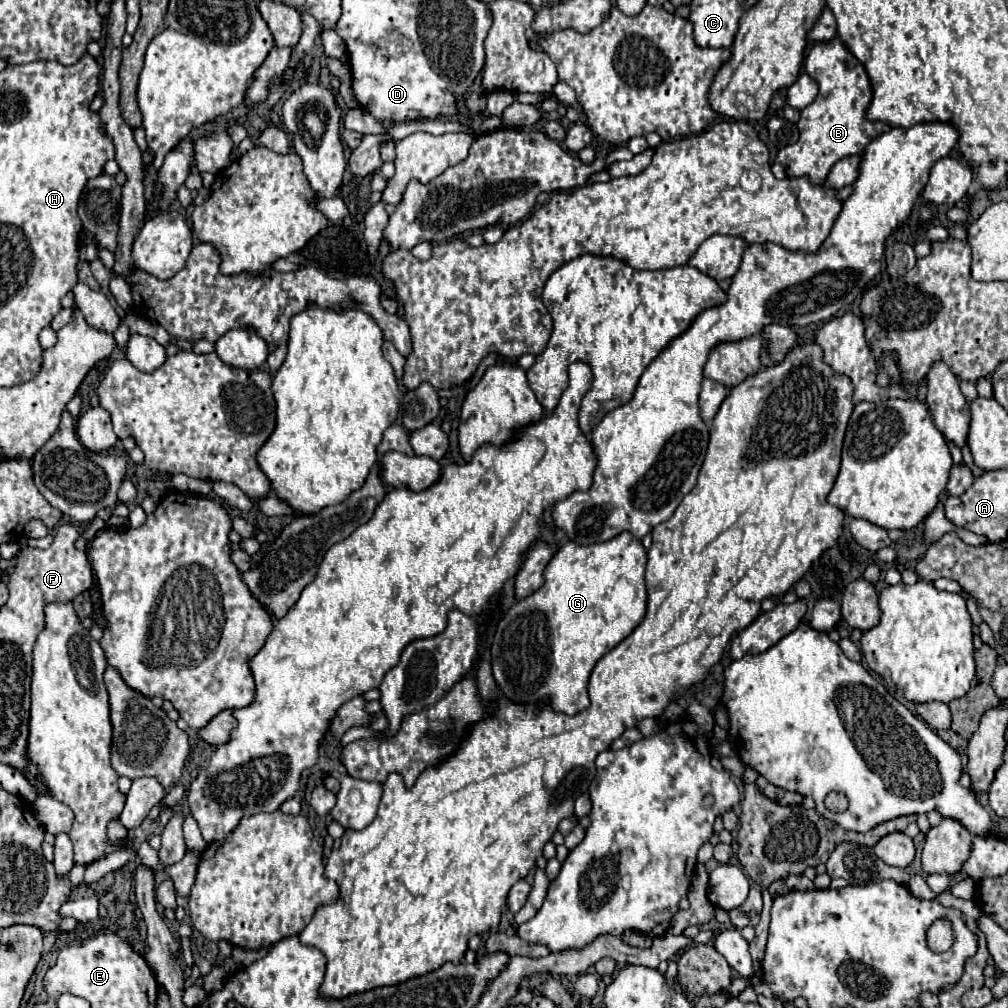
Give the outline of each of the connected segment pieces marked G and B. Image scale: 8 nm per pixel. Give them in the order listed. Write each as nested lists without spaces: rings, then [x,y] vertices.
[[[629,532],[599,544],[577,546],[575,542],[567,542],[561,546],[545,568],[545,584],[513,604],[495,626],[495,634],[491,636],[491,666],[499,692],[515,704],[535,704],[539,708],[549,704],[553,712],[563,714],[577,714],[589,708],[587,682],[595,662],[629,636],[645,616],[645,564],[647,552]]]
[[[839,38],[815,44],[805,58],[805,72],[819,84],[819,94],[807,108],[801,110],[801,118],[797,122],[799,140],[781,148],[775,162],[787,168],[789,178],[809,176],[811,182],[825,182],[833,164],[845,156],[863,154],[871,140],[889,130],[889,124],[865,118],[873,98],[871,82],[863,64],[843,46]]]

